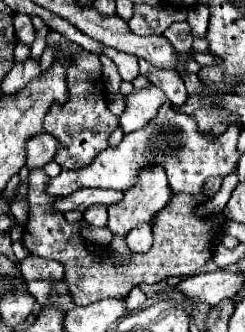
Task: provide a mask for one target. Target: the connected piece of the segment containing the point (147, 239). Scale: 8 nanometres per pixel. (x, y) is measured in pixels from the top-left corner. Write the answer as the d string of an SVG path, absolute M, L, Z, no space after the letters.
M136 225L128 235L126 235L126 243L132 251L136 253L144 253L150 249L152 245L152 227L150 225Z

